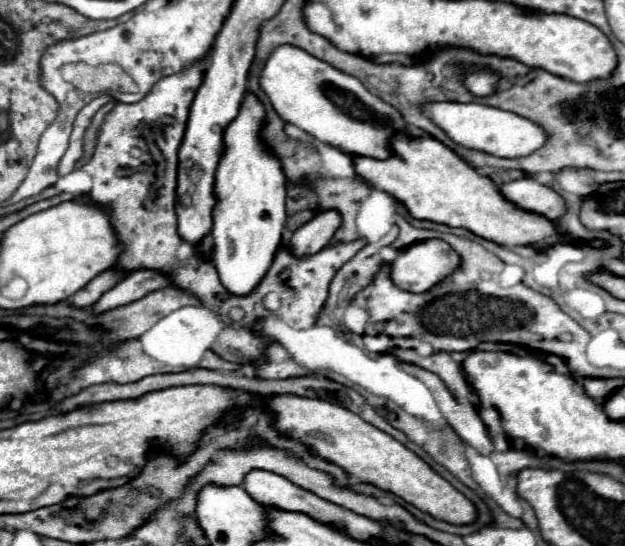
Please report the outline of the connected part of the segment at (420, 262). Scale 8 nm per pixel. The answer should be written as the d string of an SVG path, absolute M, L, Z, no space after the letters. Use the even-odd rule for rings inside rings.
M424 240L400 250L390 266L390 278L400 290L426 292L436 286L456 262L458 254L444 240Z

